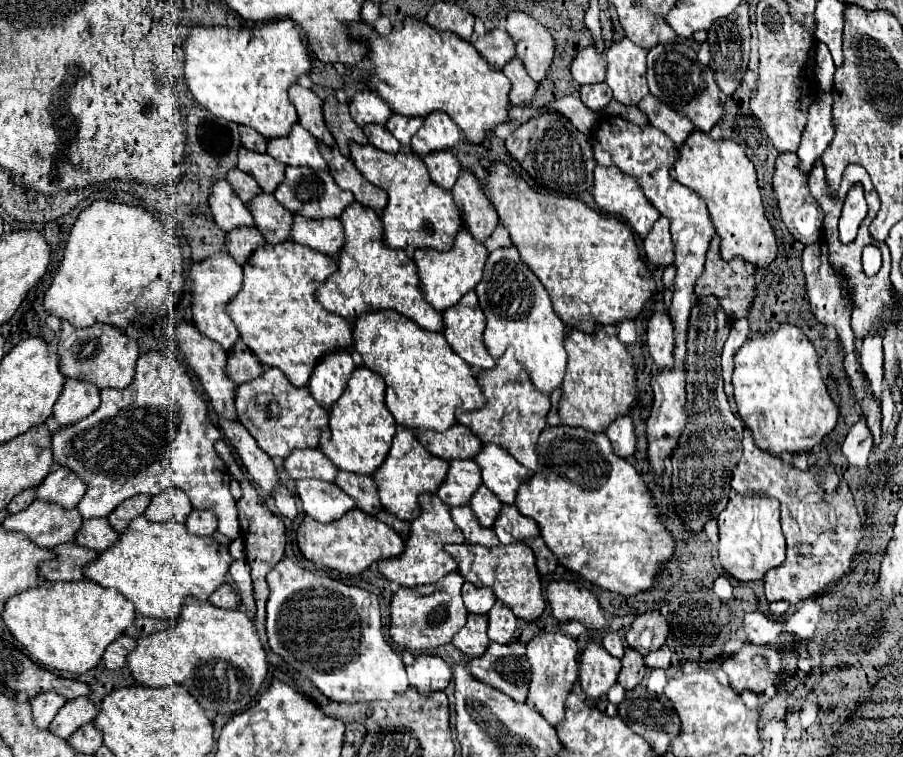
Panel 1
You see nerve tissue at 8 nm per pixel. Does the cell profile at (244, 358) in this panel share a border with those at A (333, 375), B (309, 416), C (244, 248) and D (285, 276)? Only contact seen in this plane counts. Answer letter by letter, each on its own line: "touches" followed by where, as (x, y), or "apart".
A: apart
B: touches (252, 379)
C: apart
D: touches (252, 352)

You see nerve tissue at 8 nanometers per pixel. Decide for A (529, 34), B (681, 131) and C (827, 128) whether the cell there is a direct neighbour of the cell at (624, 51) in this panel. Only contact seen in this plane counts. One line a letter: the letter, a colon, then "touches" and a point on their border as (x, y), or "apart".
A: apart
B: touches (641, 98)
C: apart

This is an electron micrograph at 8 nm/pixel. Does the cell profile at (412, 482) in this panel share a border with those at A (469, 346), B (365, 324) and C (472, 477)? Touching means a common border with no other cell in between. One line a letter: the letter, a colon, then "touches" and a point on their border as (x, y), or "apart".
A: apart
B: touches (406, 427)
C: touches (443, 478)

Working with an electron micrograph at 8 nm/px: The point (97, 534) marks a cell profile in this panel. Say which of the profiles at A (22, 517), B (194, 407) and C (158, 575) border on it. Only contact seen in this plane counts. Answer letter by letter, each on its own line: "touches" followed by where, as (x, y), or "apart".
A: touches (77, 530)
B: touches (94, 517)
C: touches (109, 546)

